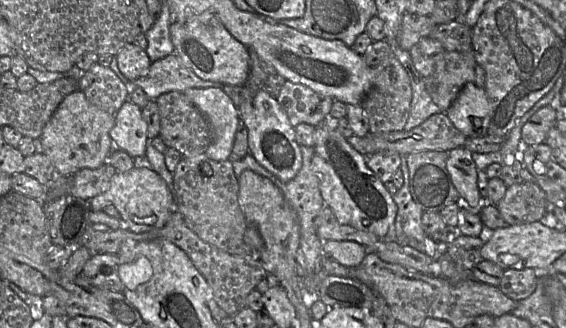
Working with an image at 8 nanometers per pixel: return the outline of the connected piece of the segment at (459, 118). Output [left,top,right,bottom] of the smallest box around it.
[445,82,489,138]

